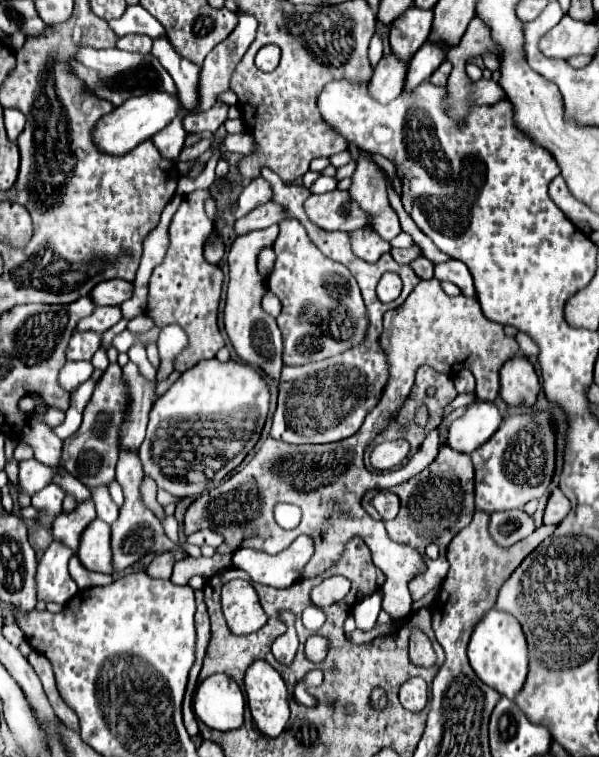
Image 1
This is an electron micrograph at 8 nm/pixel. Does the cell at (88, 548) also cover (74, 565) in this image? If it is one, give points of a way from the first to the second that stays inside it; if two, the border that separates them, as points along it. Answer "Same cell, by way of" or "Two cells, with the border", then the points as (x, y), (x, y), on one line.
Two cells, with the border (76, 554), (76, 556), (79, 558), (79, 561), (87, 569), (89, 569), (89, 571), (104, 573), (107, 575), (115, 575)

